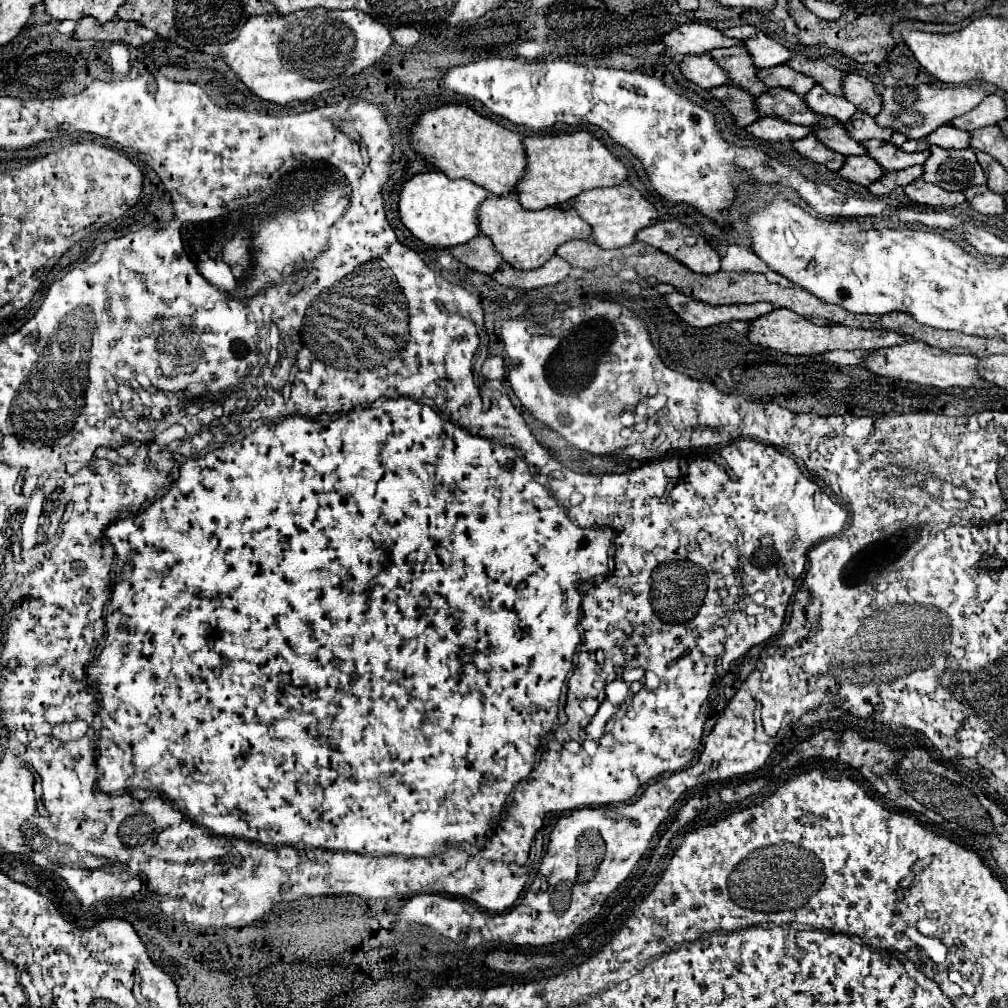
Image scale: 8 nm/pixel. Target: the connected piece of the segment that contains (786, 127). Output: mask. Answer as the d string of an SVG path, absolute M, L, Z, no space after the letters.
M763 115L759 121L751 123L747 127L747 131L759 139L765 139L765 141L789 141L789 139L797 141L797 139L803 139L805 135L811 133L809 127L785 123L783 119L767 117L767 115Z

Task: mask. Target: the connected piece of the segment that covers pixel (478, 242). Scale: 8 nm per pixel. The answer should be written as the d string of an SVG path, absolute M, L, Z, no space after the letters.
M485 235L483 237L477 237L477 239L471 239L469 243L463 243L463 245L453 247L451 253L461 263L465 263L467 267L471 267L475 271L481 271L481 273L487 273L487 275L493 275L493 271L503 261L501 253L497 253L497 249L493 247L491 239L487 239Z

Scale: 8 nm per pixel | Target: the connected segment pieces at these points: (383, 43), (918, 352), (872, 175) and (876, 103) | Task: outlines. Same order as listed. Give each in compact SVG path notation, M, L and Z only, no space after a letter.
M311 9L285 17L279 13L249 17L237 39L221 47L221 55L255 95L287 105L341 85L347 77L379 63L391 45L391 31L363 11Z
M905 341L895 347L877 349L875 357L865 361L867 369L889 377L889 379L901 379L901 381L913 381L919 385L931 385L931 387L981 387L985 381L981 379L977 365L979 359L975 355L953 355L949 351L941 351L937 347L929 347L921 341Z
M863 155L861 157L847 157L845 165L839 171L839 175L845 177L847 181L855 181L865 187L869 183L877 181L881 173L885 173L885 171L881 171L881 167L877 167L877 163L873 163L873 159L869 159L869 155L867 157L863 157Z
M851 73L843 81L843 89L845 89L843 97L849 99L859 111L873 117L881 113L881 93L875 89L875 83L869 81L867 77Z

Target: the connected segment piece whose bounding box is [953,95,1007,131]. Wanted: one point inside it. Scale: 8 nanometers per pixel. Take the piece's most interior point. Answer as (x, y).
(992, 109)

